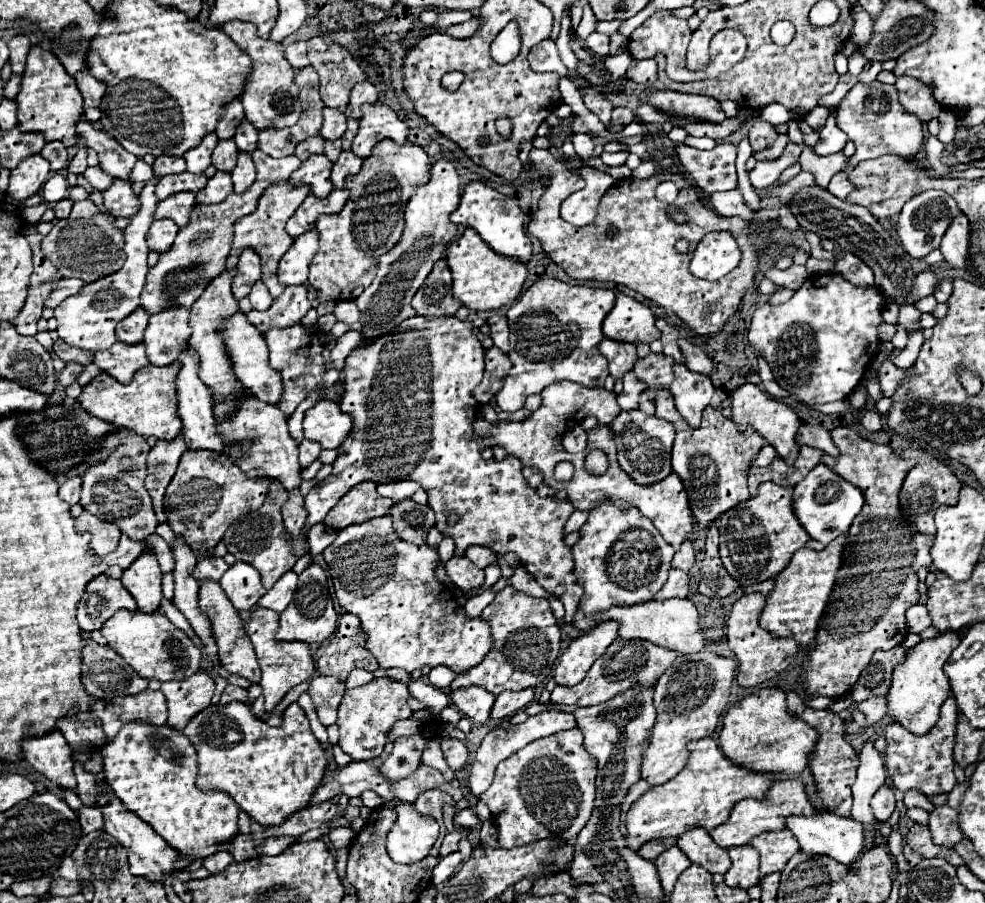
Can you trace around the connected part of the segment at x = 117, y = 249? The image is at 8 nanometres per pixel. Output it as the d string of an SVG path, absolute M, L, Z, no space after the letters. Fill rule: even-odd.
M90 199L78 201L70 217L54 223L52 231L42 239L42 253L54 263L62 277L78 277L86 283L118 271L126 259L122 251L122 229L114 225L112 215L100 213ZM84 203L90 203L90 207L84 207Z

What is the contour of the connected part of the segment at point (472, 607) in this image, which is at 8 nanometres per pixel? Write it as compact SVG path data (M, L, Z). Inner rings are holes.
M484 591L482 595L476 595L476 597L472 597L472 599L468 599L466 601L466 605L464 605L464 611L466 611L466 615L468 617L478 617L482 611L484 611L484 607L486 607L486 603L490 603L494 599L494 591Z

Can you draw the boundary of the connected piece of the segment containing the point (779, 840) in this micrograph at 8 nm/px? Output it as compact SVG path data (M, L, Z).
M778 831L778 833L762 833L750 841L752 847L760 853L760 875L768 875L774 871L782 871L786 861L800 851L798 841L790 831Z

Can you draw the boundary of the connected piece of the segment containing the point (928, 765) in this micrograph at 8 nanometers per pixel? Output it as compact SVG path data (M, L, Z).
M950 695L942 707L940 707L940 719L938 723L926 733L926 735L910 735L906 727L900 723L888 723L884 737L888 741L886 749L886 769L890 779L894 781L896 789L908 791L916 789L924 795L936 795L936 793L950 793L956 785L954 777L954 759L952 759L952 747L954 747L954 735L956 735L956 699Z

